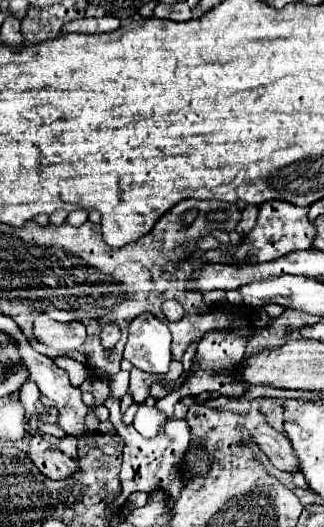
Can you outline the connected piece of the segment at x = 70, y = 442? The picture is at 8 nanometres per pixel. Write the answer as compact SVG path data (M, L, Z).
M34 432L28 456L38 466L38 470L50 480L66 480L80 470L76 438L56 440L42 438L38 432Z

